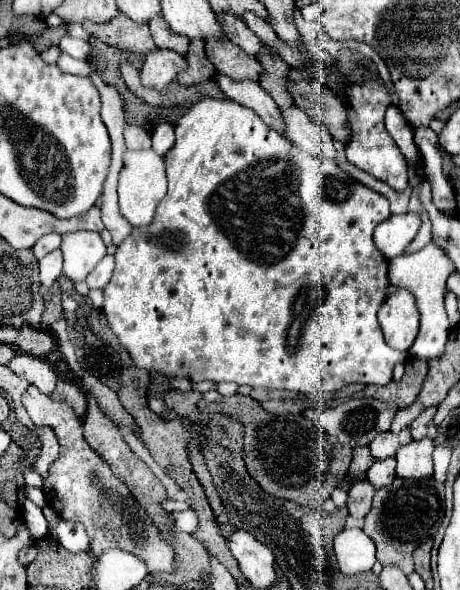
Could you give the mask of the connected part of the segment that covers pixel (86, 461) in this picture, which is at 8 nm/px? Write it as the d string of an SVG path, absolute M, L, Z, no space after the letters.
M29 386L27 392L23 394L23 406L27 408L33 424L37 426L49 426L53 428L61 452L59 458L49 466L47 478L43 478L43 490L47 496L47 504L65 520L77 520L85 526L89 538L91 538L91 548L89 552L93 554L93 558L99 558L105 550L109 548L119 548L125 552L135 554L139 560L145 562L147 572L175 572L175 550L171 550L169 542L163 542L163 536L159 534L159 528L151 522L149 514L139 506L139 502L135 502L135 498L131 498L131 492L127 490L127 486L123 486L123 482L119 482L119 478L115 478L113 470L107 466L107 462L103 462L103 458L99 458L99 454L95 454L95 450L91 450L91 446L85 442L83 438L83 422L81 418L75 416L73 408L65 402L55 402L49 396L41 394L37 386Z

